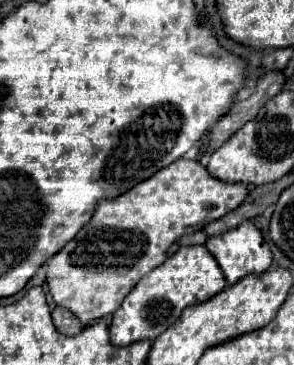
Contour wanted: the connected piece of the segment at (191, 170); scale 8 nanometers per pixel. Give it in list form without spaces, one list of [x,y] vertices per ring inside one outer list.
[[[179,158],[131,192],[115,200],[101,200],[91,220],[47,262],[47,286],[53,302],[71,310],[83,324],[113,314],[133,286],[165,262],[173,242],[235,210],[245,196],[245,184],[217,182],[199,162]]]

